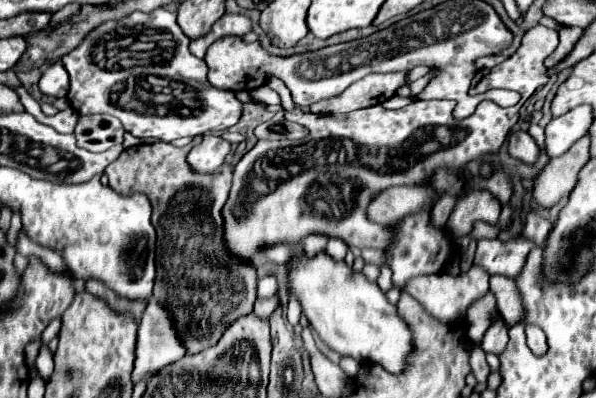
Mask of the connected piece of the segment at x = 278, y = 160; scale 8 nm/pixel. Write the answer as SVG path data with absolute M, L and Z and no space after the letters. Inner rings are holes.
M543 25L529 29L523 37L523 45L515 51L515 55L511 55L505 63L493 69L481 69L479 73L485 75L469 89L469 95L477 95L493 87L511 89L521 93L521 101L515 107L507 107L507 109L501 109L491 101L483 101L477 105L475 113L463 121L453 117L453 109L455 109L453 101L421 101L421 99L413 99L407 107L397 111L385 109L383 105L373 105L351 113L333 113L333 115L315 115L301 109L285 111L285 117L289 121L305 125L309 129L309 135L301 141L257 141L257 145L251 151L247 151L243 159L235 165L231 195L223 207L227 245L231 245L231 253L247 261L253 261L253 255L263 245L299 243L303 237L307 237L307 233L327 233L329 237L341 237L347 241L349 247L387 249L395 241L395 229L391 225L379 225L367 217L367 207L377 197L377 193L381 193L391 185L421 185L431 181L435 169L461 169L473 159L497 153L511 127L519 121L519 107L533 95L533 91L539 85L545 85L549 81L547 67L543 65L543 61L555 51L557 43L559 43L559 35L555 29L547 29ZM355 151L367 153L367 157L371 159L367 159L367 163L363 165L361 159L355 159Z

